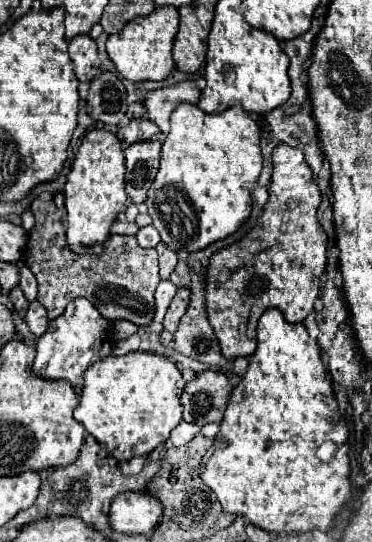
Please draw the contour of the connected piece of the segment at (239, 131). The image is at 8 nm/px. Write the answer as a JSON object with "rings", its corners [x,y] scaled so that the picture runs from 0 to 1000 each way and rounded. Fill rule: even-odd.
{"rings":[[[487,190],[460,208],[460,242],[438,260],[433,304],[390,371],[433,445],[470,467],[519,467],[632,430],[675,393],[680,367],[664,341],[680,341],[696,330],[702,301],[696,234],[648,194],[621,194],[599,208],[551,208],[530,194]]]}

